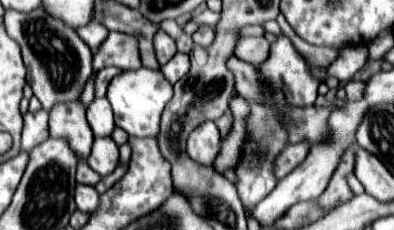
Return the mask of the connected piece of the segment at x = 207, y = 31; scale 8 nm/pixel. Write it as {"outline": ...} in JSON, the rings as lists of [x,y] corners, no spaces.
{"outline":[[[202,27],[202,29],[198,29],[194,35],[192,35],[192,39],[194,39],[194,43],[196,45],[200,45],[200,47],[208,47],[208,45],[212,45],[212,41],[214,41],[214,31],[212,31],[212,27]]]}

